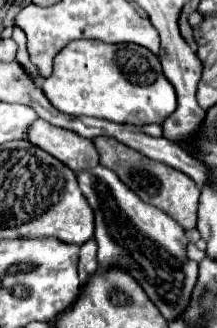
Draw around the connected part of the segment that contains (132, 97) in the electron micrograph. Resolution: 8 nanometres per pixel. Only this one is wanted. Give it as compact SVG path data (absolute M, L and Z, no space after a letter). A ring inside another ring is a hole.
M77 39L65 45L53 61L53 73L41 83L41 91L49 99L49 103L67 115L87 115L87 117L99 117L113 123L129 123L129 125L147 125L147 123L163 123L175 107L177 97L171 83L161 73L159 59L139 47L139 45L107 45L97 39Z

